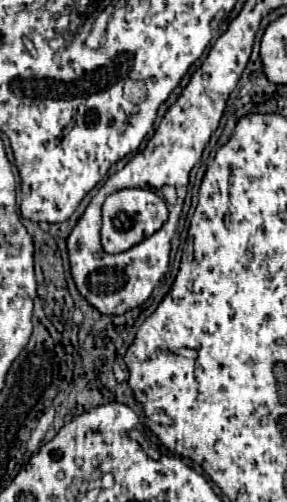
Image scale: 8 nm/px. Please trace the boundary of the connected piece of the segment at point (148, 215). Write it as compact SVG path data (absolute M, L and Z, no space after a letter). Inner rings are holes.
M119 190L111 194L103 204L103 228L101 228L101 244L107 254L119 254L139 244L141 240L155 234L167 220L165 200L153 190Z

